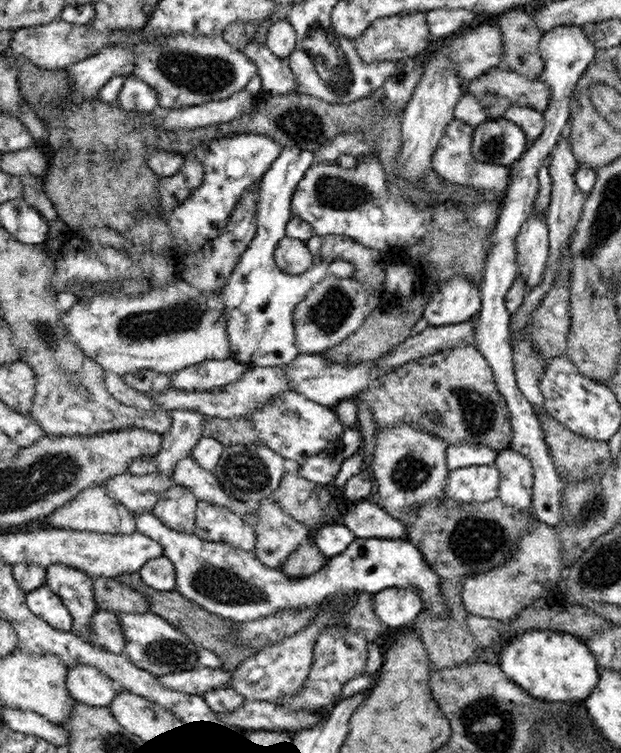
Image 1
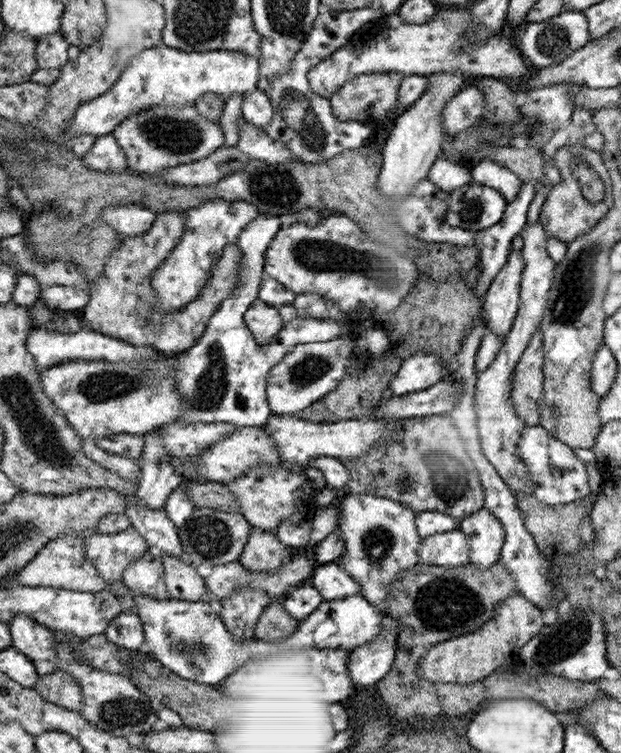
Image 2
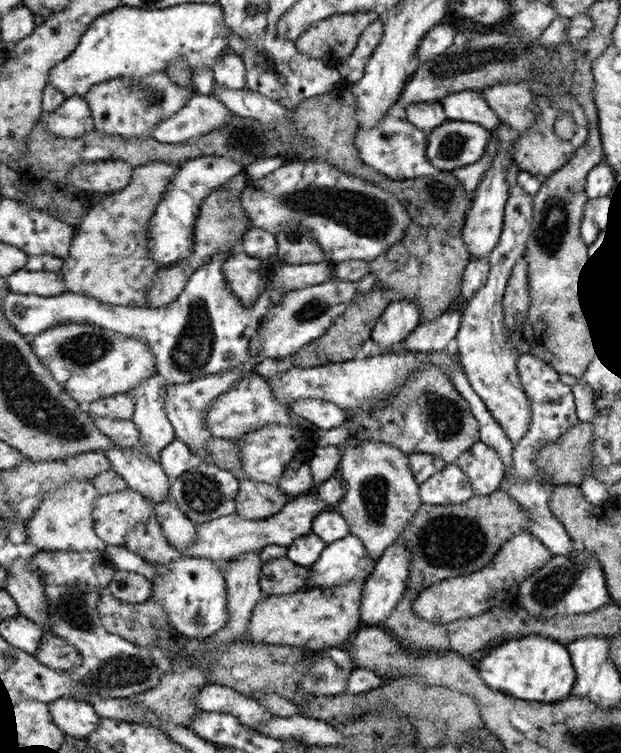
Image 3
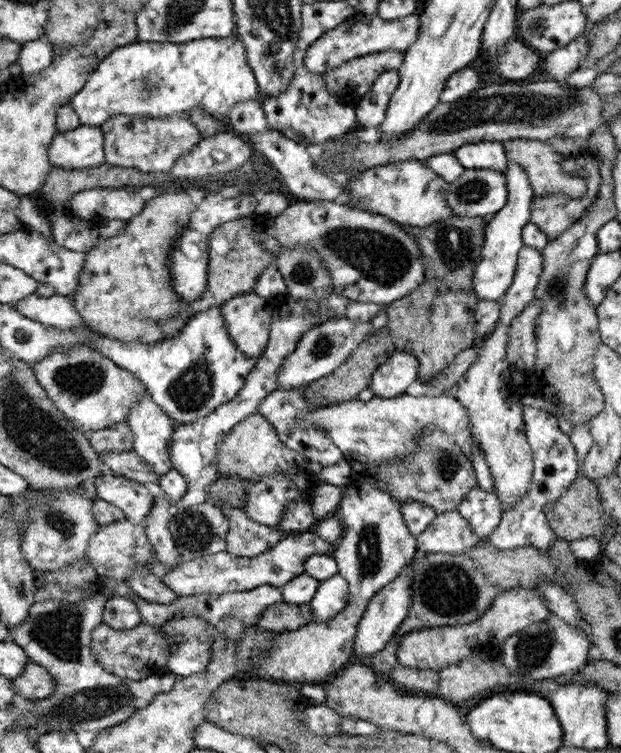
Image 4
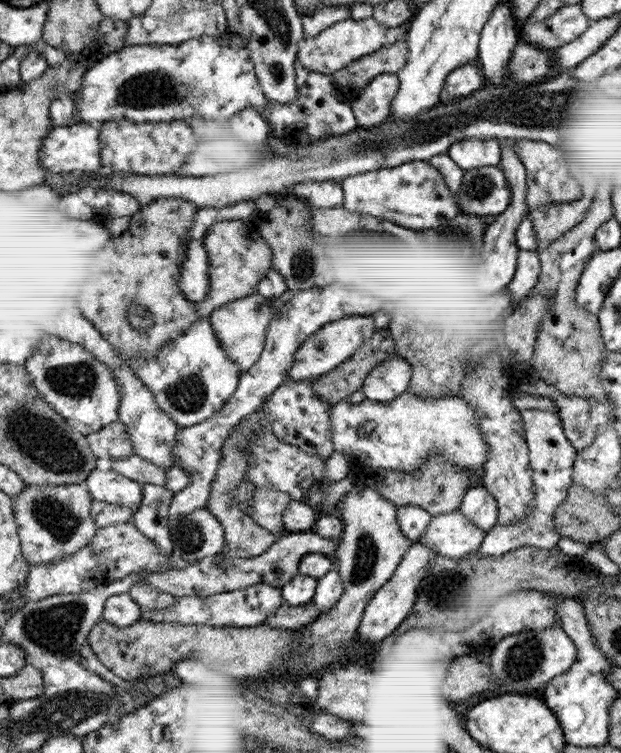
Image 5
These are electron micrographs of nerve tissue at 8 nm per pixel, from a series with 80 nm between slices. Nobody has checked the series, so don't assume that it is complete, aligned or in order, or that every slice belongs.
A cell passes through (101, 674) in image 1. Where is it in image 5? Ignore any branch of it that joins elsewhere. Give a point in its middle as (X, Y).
(68, 752)

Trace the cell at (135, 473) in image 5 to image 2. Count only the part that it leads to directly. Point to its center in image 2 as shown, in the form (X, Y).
(128, 468)

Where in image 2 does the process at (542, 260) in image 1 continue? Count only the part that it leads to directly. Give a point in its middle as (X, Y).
(502, 303)

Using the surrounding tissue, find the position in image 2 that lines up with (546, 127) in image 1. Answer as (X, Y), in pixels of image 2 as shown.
(521, 192)

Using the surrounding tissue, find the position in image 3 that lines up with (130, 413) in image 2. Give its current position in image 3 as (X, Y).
(121, 372)

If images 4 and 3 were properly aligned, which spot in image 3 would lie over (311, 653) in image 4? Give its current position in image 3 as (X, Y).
(320, 612)

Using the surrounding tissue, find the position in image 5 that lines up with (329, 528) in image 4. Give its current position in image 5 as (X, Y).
(329, 528)

